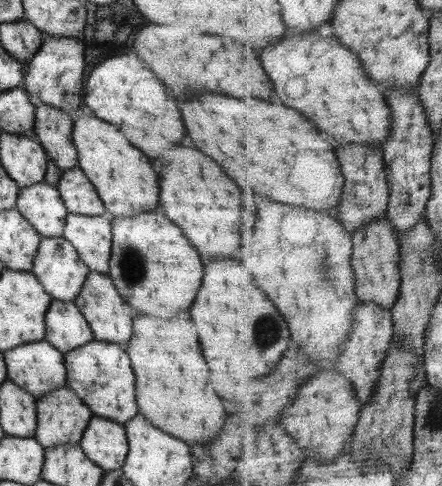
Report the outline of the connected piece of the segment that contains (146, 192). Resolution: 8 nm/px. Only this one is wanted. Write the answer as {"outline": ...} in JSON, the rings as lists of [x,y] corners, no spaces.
{"outline":[[[79,112],[72,117],[72,143],[76,148],[77,166],[94,186],[106,215],[127,218],[157,208],[159,188],[149,160],[135,150],[111,124],[97,118],[87,118]]]}

